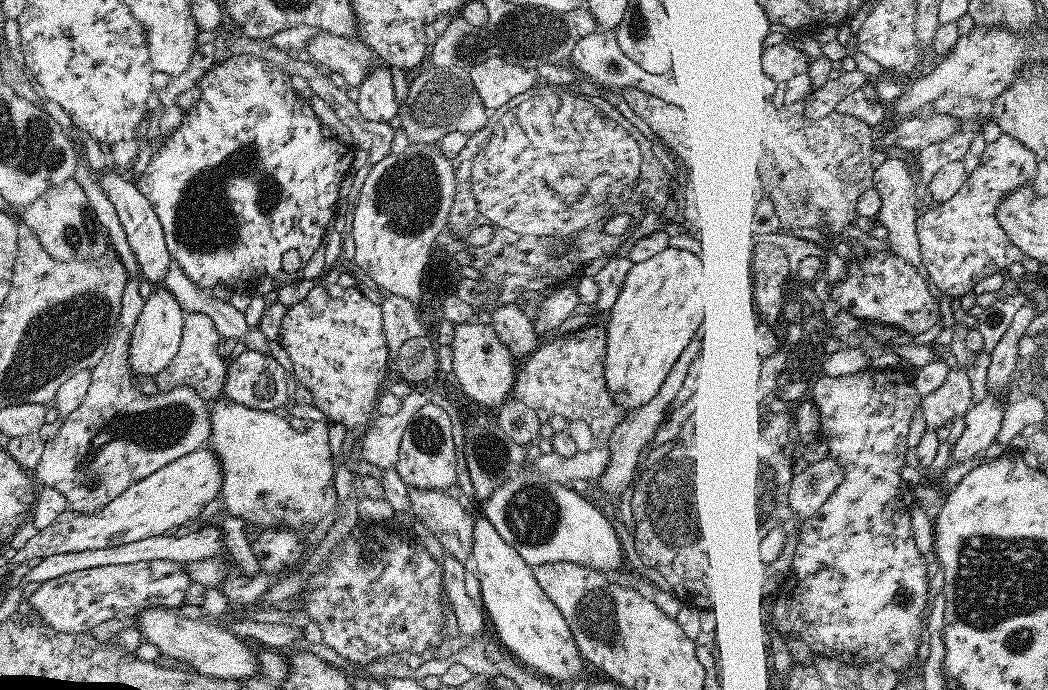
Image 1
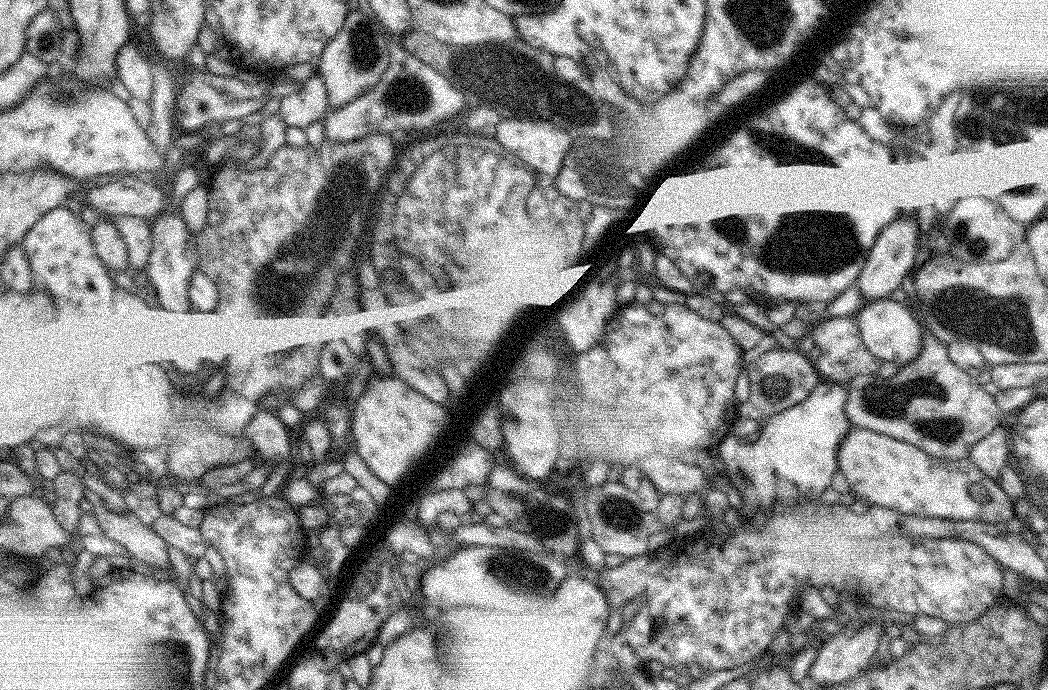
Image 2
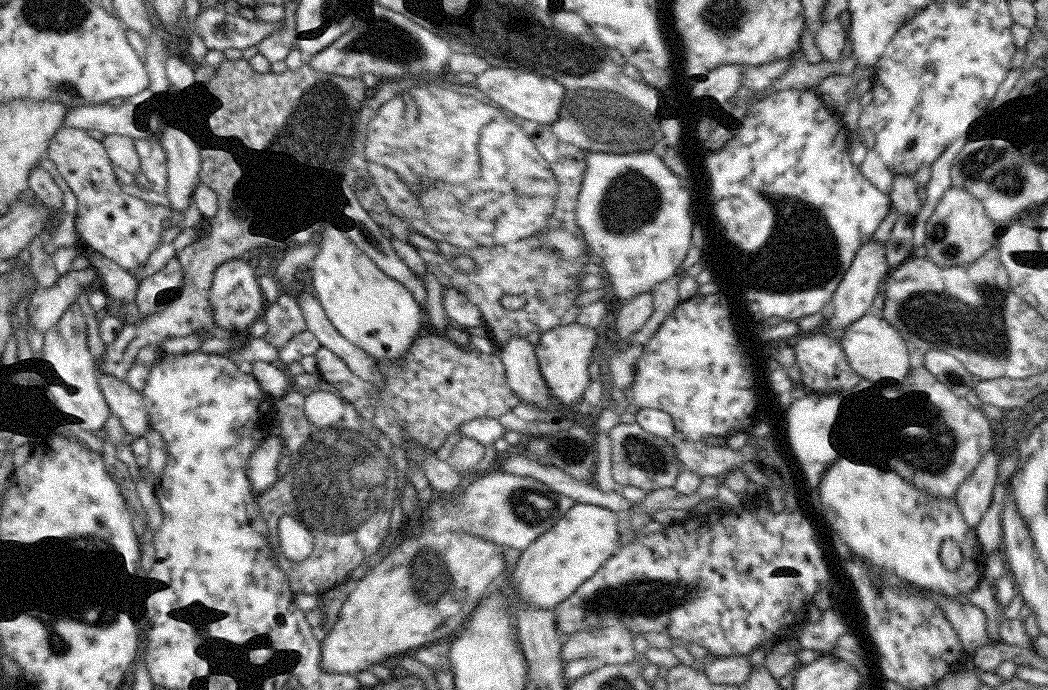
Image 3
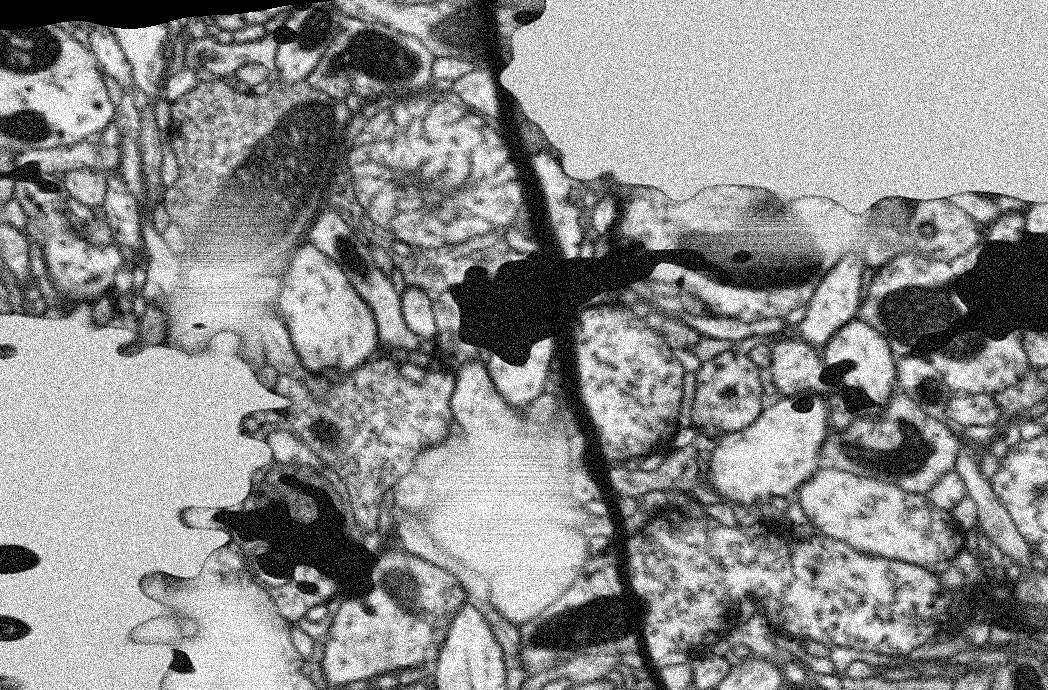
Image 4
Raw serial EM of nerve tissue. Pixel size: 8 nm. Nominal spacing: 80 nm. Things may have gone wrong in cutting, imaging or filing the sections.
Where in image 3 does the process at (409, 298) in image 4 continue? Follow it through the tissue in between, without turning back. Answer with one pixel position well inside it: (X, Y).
(463, 311)

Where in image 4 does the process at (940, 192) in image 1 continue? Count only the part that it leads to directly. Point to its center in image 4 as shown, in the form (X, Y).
(90, 186)

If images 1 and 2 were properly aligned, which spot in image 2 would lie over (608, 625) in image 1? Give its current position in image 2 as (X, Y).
(445, 667)

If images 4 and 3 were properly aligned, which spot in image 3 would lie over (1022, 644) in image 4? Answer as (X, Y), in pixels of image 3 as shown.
(1045, 685)

